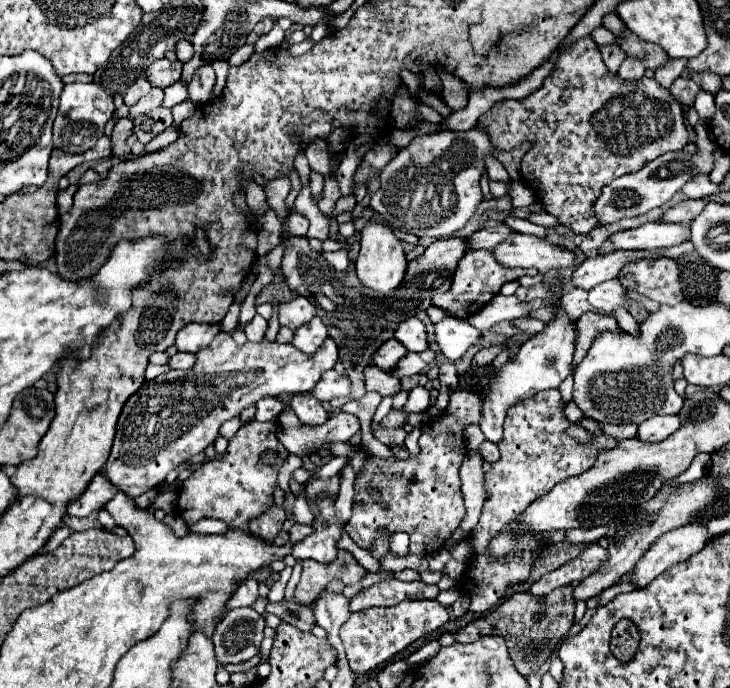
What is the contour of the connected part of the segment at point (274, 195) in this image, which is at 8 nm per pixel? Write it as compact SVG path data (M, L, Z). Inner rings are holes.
M277 178L277 180L269 180L265 186L265 194L267 194L267 202L269 206L277 212L279 220L287 218L287 208L285 208L285 198L291 190L291 182L287 178Z

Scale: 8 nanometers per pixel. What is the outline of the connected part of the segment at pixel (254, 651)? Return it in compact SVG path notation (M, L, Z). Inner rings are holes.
M235 608L219 622L213 646L219 666L247 662L259 654L265 630L265 618L253 608Z

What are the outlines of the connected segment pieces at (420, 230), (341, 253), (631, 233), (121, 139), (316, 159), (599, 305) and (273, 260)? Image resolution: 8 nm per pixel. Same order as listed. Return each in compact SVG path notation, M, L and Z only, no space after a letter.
M479 126L469 132L445 130L415 136L411 144L381 170L381 188L371 194L371 208L391 224L391 228L415 236L449 236L469 222L483 200L479 178L485 168L485 154L491 154L491 140L487 130Z
M337 250L337 252L325 252L323 254L325 260L335 268L335 270L345 270L349 266L349 258L347 258L347 250Z
M649 222L639 228L617 232L609 240L619 250L655 250L677 246L689 238L691 238L689 226Z
M121 118L115 128L113 128L113 154L115 156L125 156L131 152L131 148L127 146L127 138L133 132L133 122L131 118Z
M317 140L315 144L311 142L305 150L305 156L309 160L309 168L315 170L321 176L331 176L331 160L329 160L329 152L327 152L327 142Z
M617 278L601 282L589 290L589 304L605 314L613 314L619 306L625 306L625 288Z
M280 243L278 246L266 253L265 258L267 266L273 271L280 267L283 258L284 244Z

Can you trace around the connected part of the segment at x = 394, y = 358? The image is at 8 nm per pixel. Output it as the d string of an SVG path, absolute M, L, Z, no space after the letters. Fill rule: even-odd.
M391 338L391 340L387 340L387 342L383 342L383 344L379 346L379 352L375 352L373 364L379 366L381 370L389 372L405 354L407 354L407 348L405 348L403 344L399 344L397 340Z

